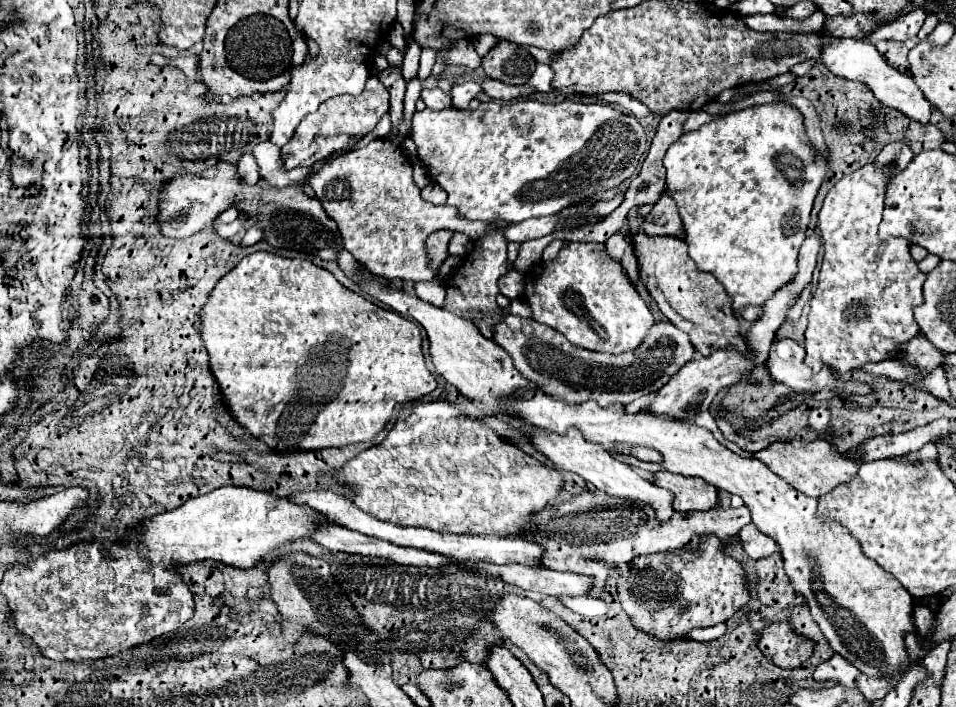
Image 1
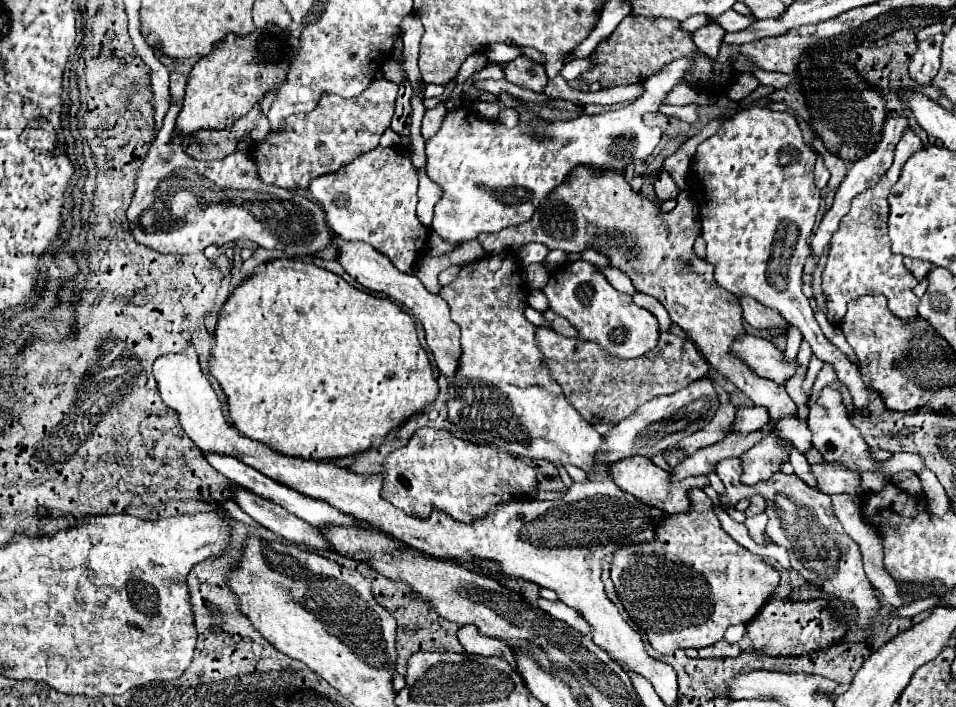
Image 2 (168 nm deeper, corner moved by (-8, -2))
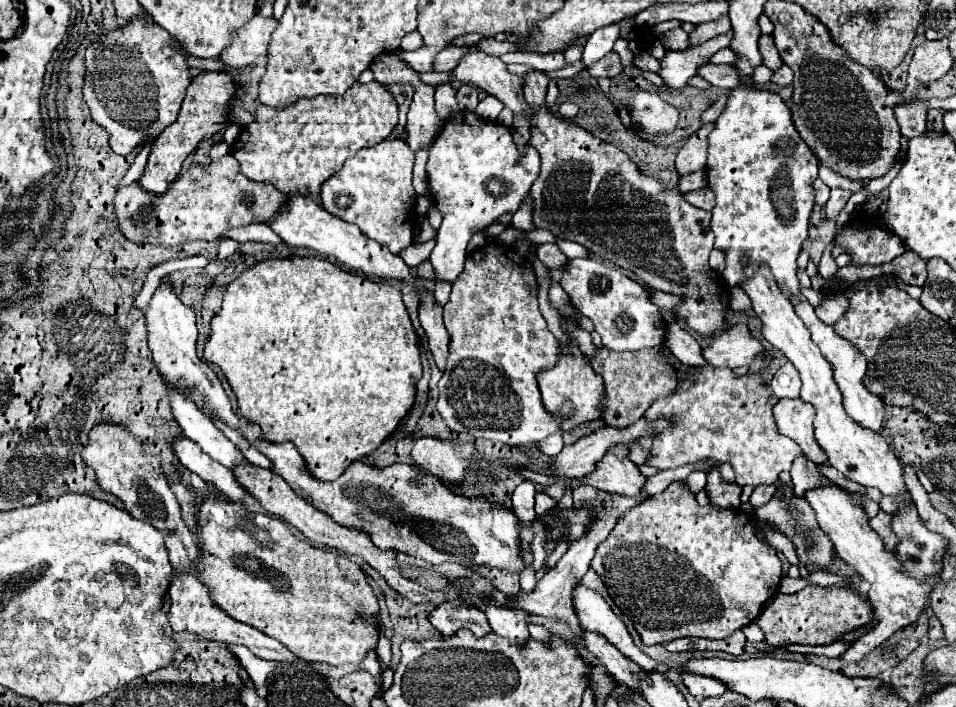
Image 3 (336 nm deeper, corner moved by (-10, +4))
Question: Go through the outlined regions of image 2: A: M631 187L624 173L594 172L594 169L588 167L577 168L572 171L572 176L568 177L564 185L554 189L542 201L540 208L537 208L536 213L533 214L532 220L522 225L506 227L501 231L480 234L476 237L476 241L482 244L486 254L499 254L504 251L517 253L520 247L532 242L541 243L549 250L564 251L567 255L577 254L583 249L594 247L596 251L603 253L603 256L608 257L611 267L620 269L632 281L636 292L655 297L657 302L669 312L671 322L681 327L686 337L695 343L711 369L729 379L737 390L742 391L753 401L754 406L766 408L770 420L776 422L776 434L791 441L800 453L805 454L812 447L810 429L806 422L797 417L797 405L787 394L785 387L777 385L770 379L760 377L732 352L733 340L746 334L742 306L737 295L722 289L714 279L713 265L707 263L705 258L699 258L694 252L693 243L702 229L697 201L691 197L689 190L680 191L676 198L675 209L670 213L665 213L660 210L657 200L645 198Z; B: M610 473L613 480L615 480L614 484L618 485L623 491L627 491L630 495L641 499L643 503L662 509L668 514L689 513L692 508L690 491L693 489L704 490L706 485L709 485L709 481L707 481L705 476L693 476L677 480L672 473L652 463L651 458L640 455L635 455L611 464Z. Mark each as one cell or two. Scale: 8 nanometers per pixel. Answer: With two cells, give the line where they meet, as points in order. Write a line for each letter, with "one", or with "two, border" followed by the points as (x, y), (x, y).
A: one
B: one

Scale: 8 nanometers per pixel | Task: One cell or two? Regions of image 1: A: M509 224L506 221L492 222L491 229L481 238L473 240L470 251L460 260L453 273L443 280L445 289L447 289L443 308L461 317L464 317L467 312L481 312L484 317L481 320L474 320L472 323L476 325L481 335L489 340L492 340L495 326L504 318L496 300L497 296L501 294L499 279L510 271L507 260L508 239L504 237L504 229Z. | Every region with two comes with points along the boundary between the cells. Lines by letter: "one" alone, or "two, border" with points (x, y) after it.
A: one

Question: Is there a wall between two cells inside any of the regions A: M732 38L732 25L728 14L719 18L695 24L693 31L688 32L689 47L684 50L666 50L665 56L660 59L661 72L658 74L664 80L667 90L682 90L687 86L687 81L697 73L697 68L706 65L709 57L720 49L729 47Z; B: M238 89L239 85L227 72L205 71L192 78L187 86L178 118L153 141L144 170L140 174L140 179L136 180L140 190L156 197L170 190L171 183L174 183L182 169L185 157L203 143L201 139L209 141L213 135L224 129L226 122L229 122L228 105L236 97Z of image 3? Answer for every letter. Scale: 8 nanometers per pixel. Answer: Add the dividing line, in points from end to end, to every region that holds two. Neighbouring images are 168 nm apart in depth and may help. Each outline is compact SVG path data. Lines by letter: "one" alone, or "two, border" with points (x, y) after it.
A: two, border (731, 30), (729, 29), (725, 33), (715, 35), (695, 46), (689, 46)
B: one

